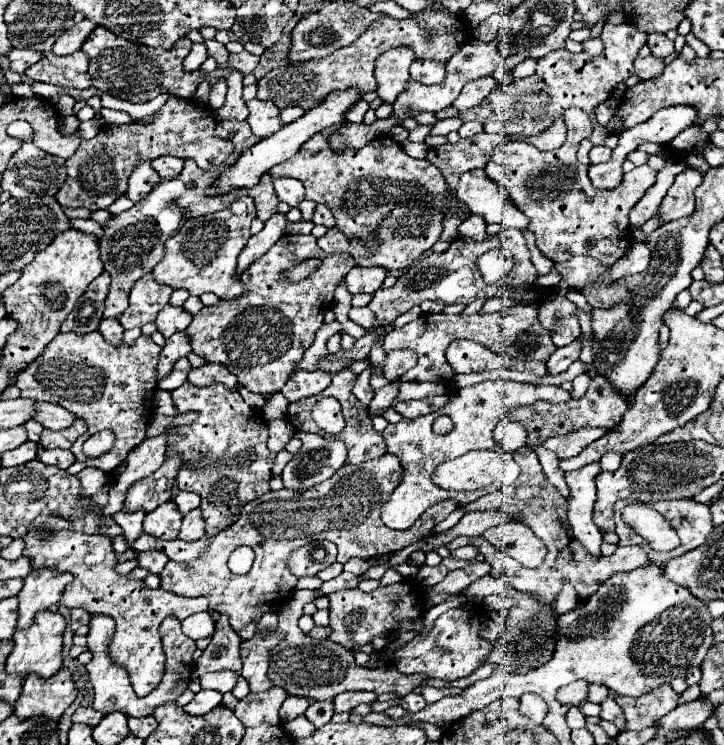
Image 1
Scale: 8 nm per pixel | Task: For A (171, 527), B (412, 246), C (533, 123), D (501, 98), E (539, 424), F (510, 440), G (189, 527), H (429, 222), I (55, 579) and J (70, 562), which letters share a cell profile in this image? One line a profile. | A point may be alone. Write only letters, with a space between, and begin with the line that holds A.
A
B H
C D
E
F
G
I
J

